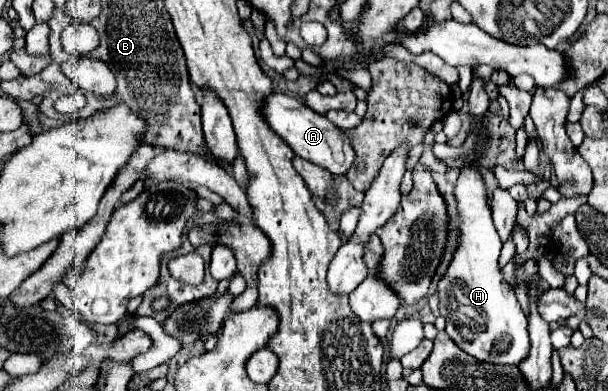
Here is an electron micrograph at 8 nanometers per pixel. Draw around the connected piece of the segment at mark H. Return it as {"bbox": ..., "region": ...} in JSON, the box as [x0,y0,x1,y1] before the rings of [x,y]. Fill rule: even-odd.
{"bbox":[437,164,529,366],"region":[[[469,164],[461,170],[455,186],[455,198],[461,214],[461,238],[447,274],[441,278],[437,290],[441,298],[441,316],[447,320],[445,332],[449,338],[469,356],[479,362],[519,366],[529,356],[529,332],[527,316],[521,310],[513,288],[505,282],[503,272],[497,266],[501,240],[491,220],[491,208],[487,204],[485,184],[475,168]]]}

